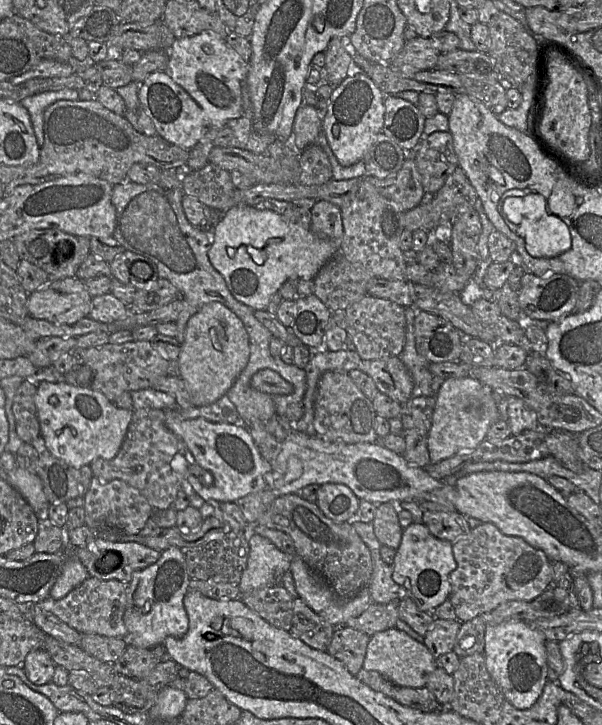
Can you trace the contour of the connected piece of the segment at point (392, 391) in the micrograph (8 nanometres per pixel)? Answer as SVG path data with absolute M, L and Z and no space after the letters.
M400 356L372 360L368 366L368 376L381 393L400 404L413 397L413 380Z

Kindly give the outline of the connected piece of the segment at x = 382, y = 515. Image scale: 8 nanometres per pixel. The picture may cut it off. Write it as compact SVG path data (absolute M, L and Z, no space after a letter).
M391 503L379 504L372 521L373 530L379 542L395 551L401 543L403 533L397 512L398 507L396 505L393 506Z

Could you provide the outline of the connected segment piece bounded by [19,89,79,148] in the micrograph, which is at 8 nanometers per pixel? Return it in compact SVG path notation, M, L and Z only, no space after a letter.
M60 89L52 92L43 92L38 95L23 98L19 103L28 111L38 146L44 144L43 115L45 109L56 101L79 100L75 89Z

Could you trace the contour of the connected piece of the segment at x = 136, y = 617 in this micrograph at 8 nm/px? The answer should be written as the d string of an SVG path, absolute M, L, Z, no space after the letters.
M171 546L160 553L159 559L141 571L133 573L126 594L123 622L127 629L127 645L153 649L162 646L168 636L183 637L188 631L188 616L183 599L189 590L189 575L184 552Z

